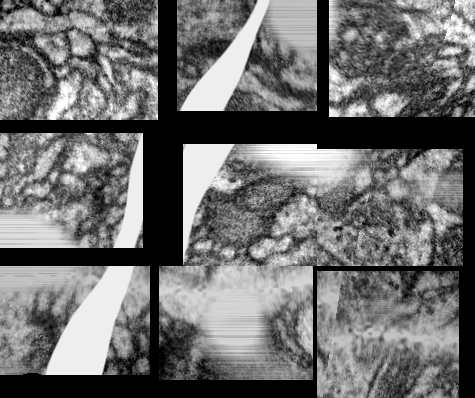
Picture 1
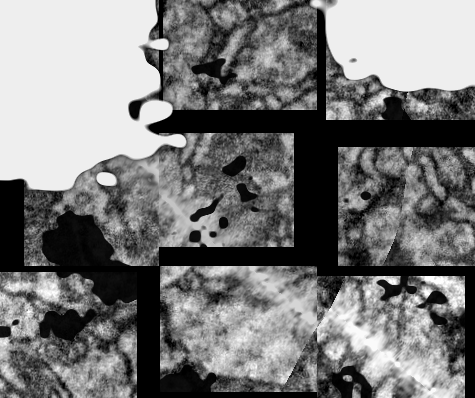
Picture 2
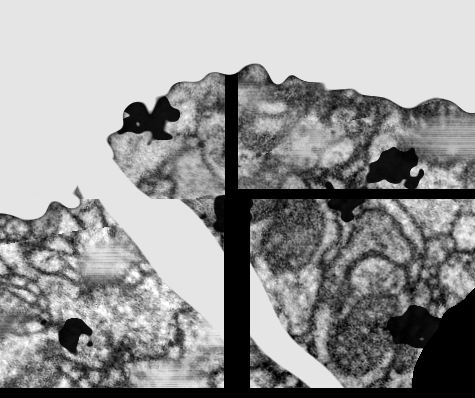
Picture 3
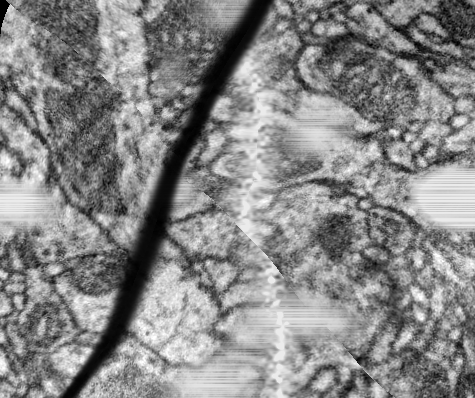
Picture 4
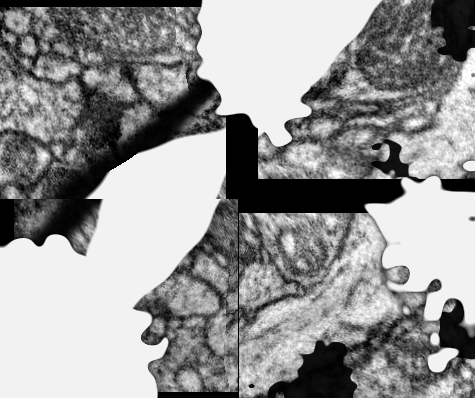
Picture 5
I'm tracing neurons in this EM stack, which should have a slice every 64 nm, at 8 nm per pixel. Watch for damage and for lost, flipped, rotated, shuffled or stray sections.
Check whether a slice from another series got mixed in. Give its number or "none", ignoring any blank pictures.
none

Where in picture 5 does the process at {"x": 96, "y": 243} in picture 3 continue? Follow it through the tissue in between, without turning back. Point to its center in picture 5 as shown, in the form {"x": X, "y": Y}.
{"x": 187, "y": 298}

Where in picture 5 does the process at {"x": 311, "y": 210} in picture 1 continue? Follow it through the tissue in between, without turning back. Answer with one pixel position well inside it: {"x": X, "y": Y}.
{"x": 259, "y": 286}

